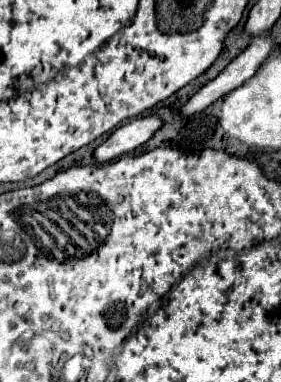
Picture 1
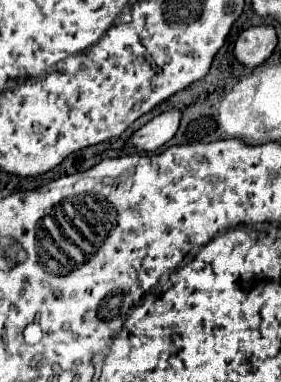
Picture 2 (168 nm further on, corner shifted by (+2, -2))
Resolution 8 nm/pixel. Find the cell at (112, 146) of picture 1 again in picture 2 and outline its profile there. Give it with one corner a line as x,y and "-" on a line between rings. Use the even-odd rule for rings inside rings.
166,111
152,121
148,121
142,129
138,129
130,139
128,145
144,149
144,151
156,151
162,145
166,145
180,127
182,113
180,111

